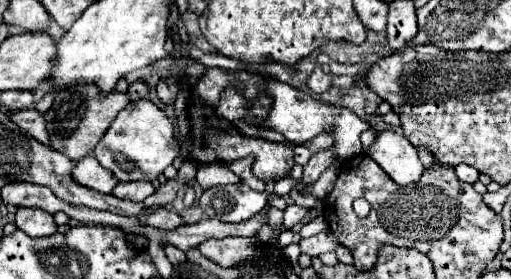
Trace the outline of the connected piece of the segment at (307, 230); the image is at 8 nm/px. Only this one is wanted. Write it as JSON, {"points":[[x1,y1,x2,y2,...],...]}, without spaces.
{"points":[[317,218,317,220,311,220,311,222,303,224,301,230,299,230,299,234,301,234,301,236,315,236,315,234,319,234,319,232,325,232,327,228,329,228,327,220]]}

